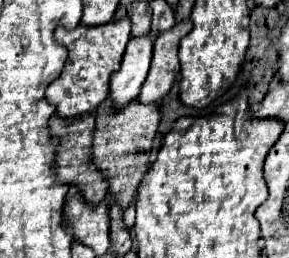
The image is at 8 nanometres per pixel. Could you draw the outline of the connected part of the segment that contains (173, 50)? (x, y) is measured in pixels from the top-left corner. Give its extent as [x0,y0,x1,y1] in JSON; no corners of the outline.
[139,19,193,103]

